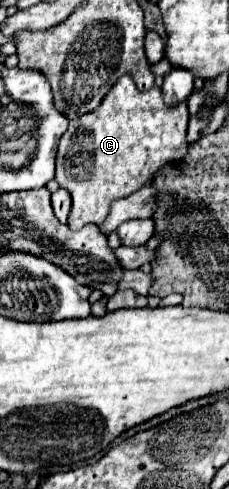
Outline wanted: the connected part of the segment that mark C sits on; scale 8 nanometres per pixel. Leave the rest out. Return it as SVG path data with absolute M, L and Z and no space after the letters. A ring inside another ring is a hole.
M122 76L94 112L70 120L60 140L56 180L72 196L68 226L72 230L80 230L86 224L100 226L114 200L140 190L164 164L180 162L188 150L186 128L186 104L166 108L160 88L154 86L148 92L138 92L132 78Z

